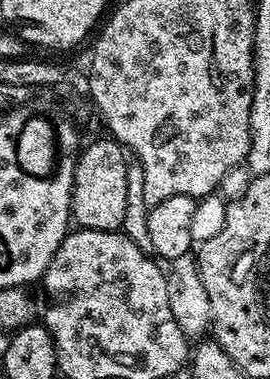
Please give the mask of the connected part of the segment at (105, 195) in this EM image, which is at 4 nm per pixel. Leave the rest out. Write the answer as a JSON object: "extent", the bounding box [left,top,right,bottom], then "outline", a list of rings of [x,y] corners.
{"extent":[71,141,127,230],"outline":[[[110,141],[86,143],[75,159],[71,217],[85,230],[119,230],[127,214],[127,158],[124,147]]]}

